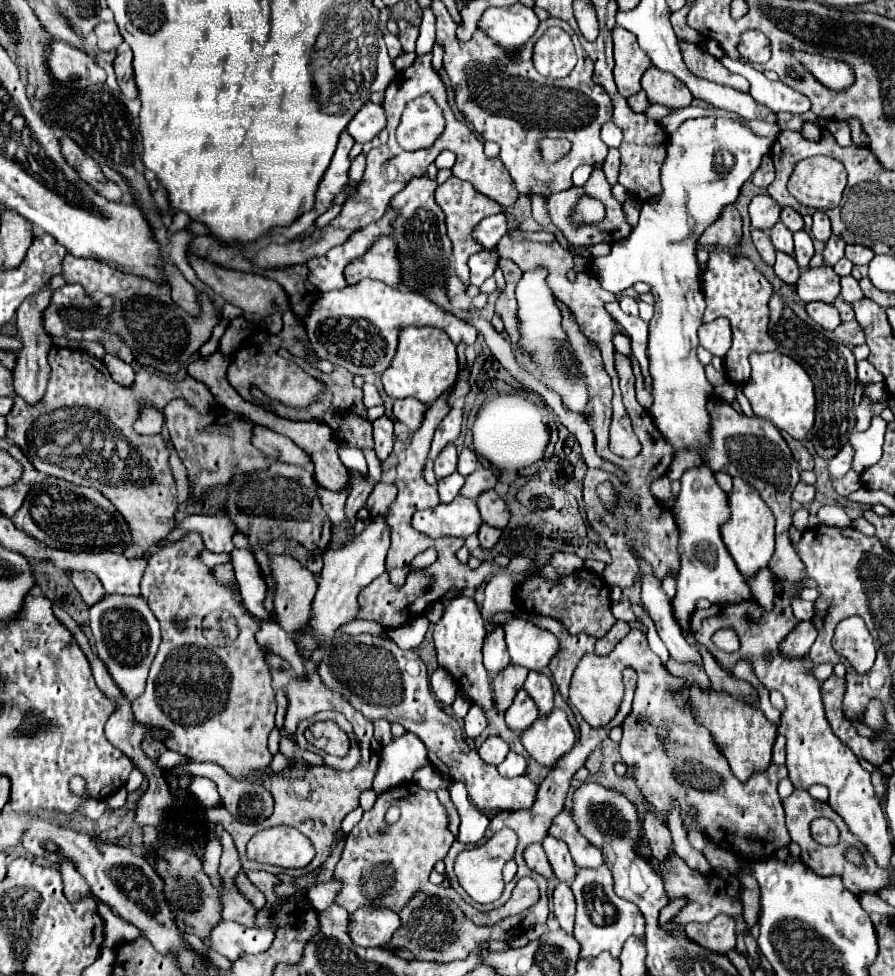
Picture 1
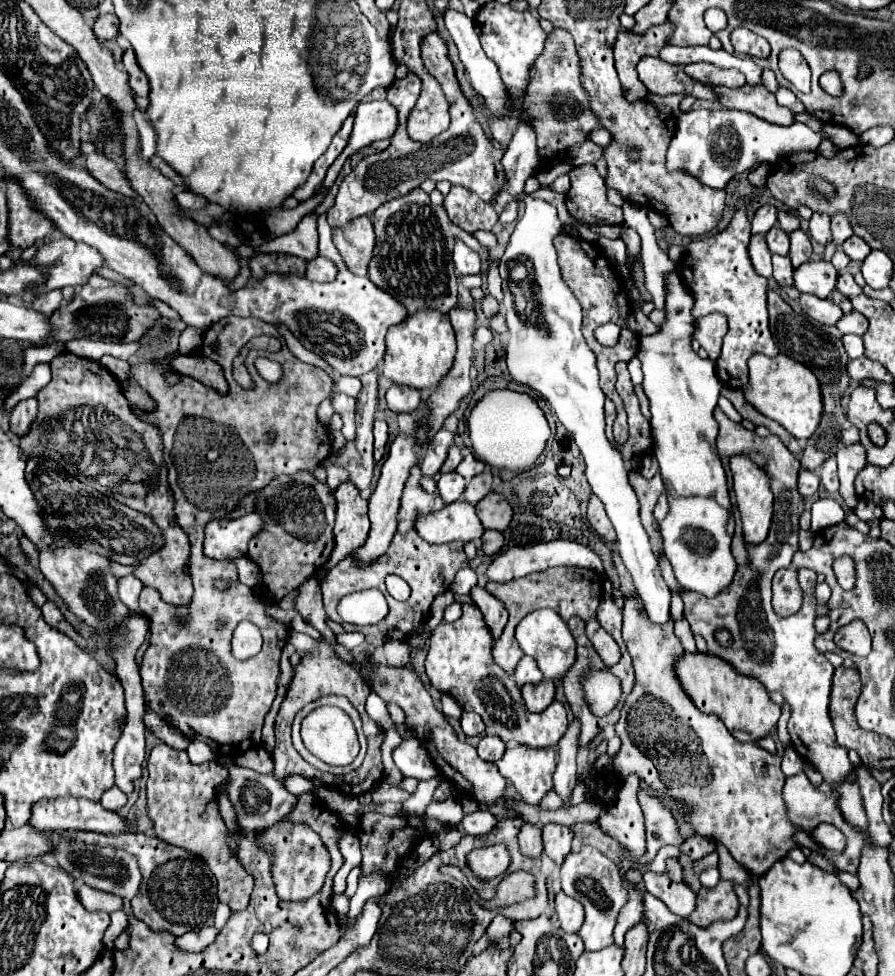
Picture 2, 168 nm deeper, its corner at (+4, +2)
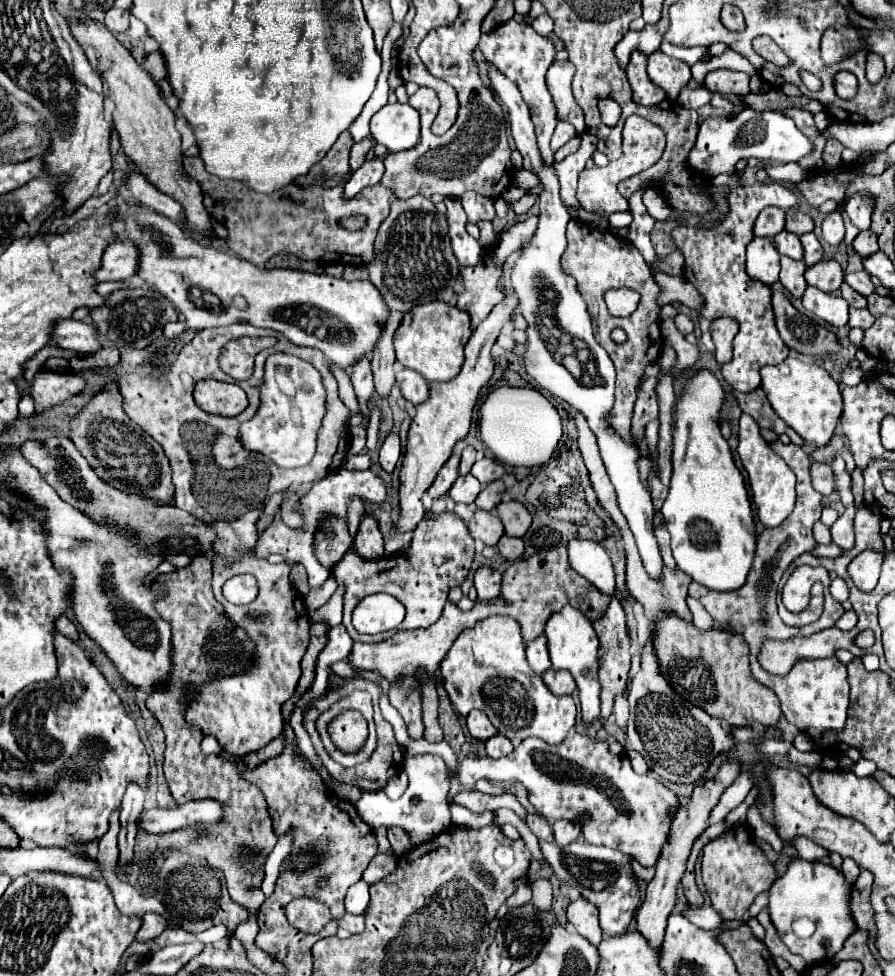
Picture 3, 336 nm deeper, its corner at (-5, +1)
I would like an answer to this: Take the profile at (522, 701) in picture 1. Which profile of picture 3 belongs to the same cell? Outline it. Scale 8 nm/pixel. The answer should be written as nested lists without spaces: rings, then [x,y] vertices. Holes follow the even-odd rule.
[[[550,668],[546,674],[542,674],[542,680],[554,696],[566,696],[566,694],[572,694],[576,690],[576,682],[568,670],[556,672]]]

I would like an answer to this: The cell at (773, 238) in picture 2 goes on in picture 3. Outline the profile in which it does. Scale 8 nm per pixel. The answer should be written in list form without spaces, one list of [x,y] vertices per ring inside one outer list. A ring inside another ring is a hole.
[[[782,230],[776,238],[774,238],[774,246],[782,256],[790,256],[794,260],[802,260],[804,250],[800,244],[800,238],[788,230]]]

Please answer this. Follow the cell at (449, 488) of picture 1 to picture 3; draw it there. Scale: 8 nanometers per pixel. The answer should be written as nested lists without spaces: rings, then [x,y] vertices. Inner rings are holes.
[[[466,474],[466,476],[458,476],[454,486],[450,488],[448,496],[454,500],[454,502],[462,502],[462,504],[472,504],[480,492],[480,482],[472,476],[472,474]]]

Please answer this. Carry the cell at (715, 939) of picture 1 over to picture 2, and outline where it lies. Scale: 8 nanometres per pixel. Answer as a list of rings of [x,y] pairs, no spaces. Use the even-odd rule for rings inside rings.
[[[719,879],[711,889],[701,887],[697,893],[697,909],[691,913],[689,921],[695,925],[711,925],[713,921],[733,919],[739,911],[739,899],[733,889],[733,881]]]

